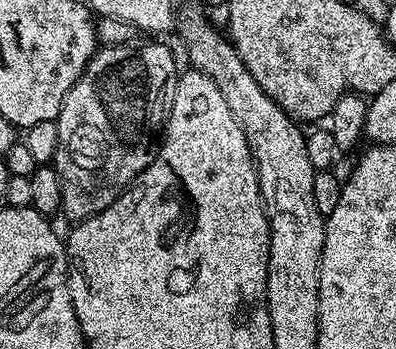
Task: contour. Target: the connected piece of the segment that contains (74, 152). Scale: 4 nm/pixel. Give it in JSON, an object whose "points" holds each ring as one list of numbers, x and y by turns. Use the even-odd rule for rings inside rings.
{"points":[[150,37,143,39,146,39,143,43,131,41,95,50,80,78,62,99,62,108,56,120,60,141,52,166,60,177,61,214,73,221,90,219,108,209,108,205,112,205,112,201,116,201,149,165,156,150,156,136,164,123,162,90,171,86,176,70,174,55,164,44,158,43,162,41]]}

